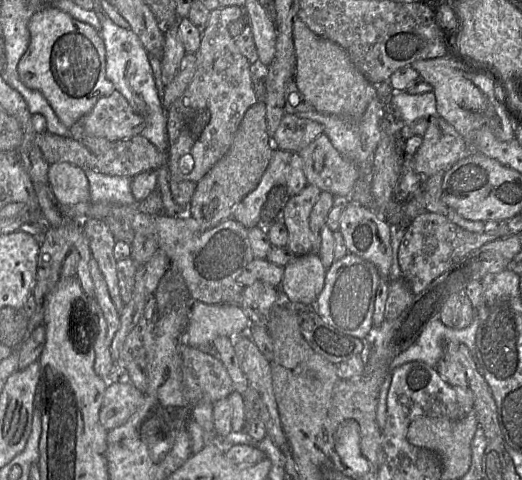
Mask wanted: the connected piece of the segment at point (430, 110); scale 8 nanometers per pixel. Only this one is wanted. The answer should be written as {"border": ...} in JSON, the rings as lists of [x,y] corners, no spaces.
{"border":[[[393,90],[390,100],[404,124],[437,116],[436,98],[433,92],[411,95],[405,91]]]}

